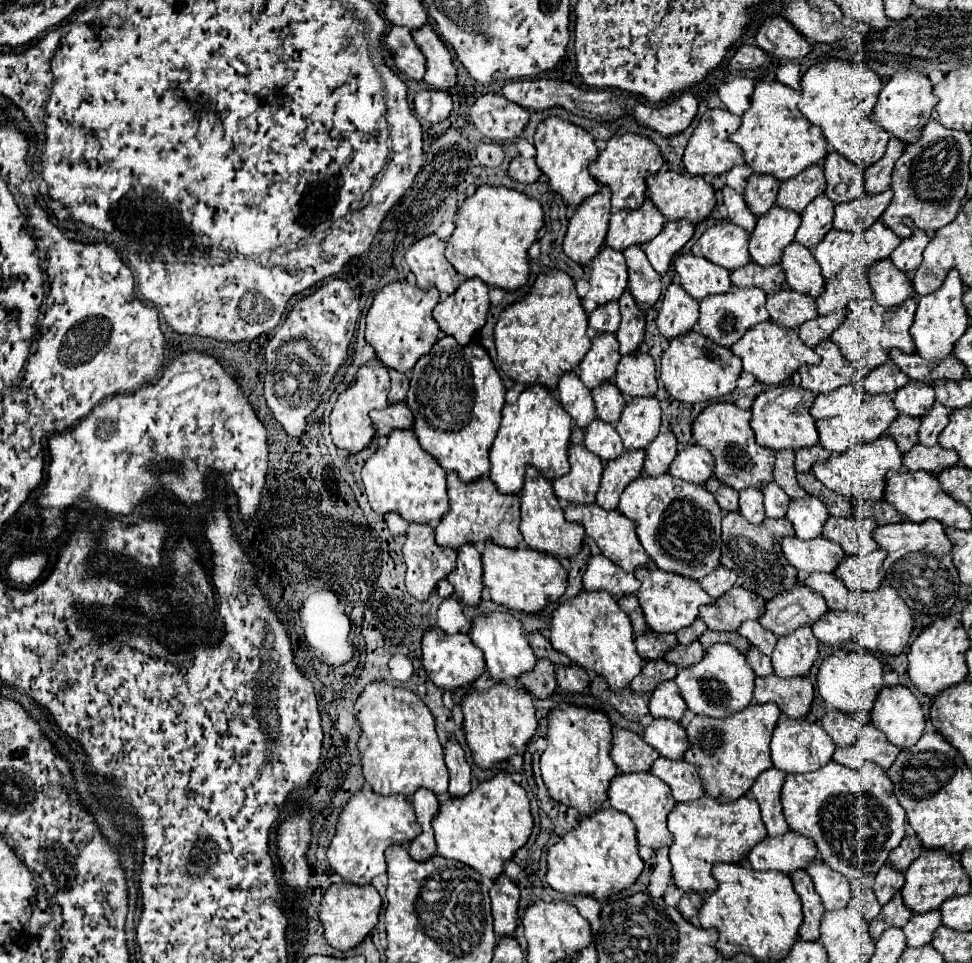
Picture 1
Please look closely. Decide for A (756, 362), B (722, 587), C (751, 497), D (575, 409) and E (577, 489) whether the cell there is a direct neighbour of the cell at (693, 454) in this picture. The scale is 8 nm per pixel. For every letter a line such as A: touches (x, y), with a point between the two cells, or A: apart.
A: apart
B: apart
C: apart
D: apart
E: apart

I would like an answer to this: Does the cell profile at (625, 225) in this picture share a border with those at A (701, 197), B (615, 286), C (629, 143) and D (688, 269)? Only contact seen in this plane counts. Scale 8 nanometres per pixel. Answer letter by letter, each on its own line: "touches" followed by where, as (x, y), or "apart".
A: touches (657, 209)
B: touches (613, 249)
C: touches (630, 210)
D: apart

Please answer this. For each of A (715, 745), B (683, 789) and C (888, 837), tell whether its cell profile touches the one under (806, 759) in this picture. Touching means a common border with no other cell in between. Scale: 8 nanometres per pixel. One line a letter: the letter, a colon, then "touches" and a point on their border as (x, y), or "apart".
A: touches (769, 744)
B: apart
C: touches (810, 771)

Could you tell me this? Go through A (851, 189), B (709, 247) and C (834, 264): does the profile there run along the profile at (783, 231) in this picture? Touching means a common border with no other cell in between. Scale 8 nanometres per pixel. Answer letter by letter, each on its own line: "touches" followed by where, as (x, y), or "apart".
A: apart
B: touches (748, 248)
C: apart

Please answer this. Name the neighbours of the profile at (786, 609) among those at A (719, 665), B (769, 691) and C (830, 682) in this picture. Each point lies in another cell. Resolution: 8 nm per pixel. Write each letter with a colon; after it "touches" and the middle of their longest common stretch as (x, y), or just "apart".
A: apart
B: apart
C: apart

